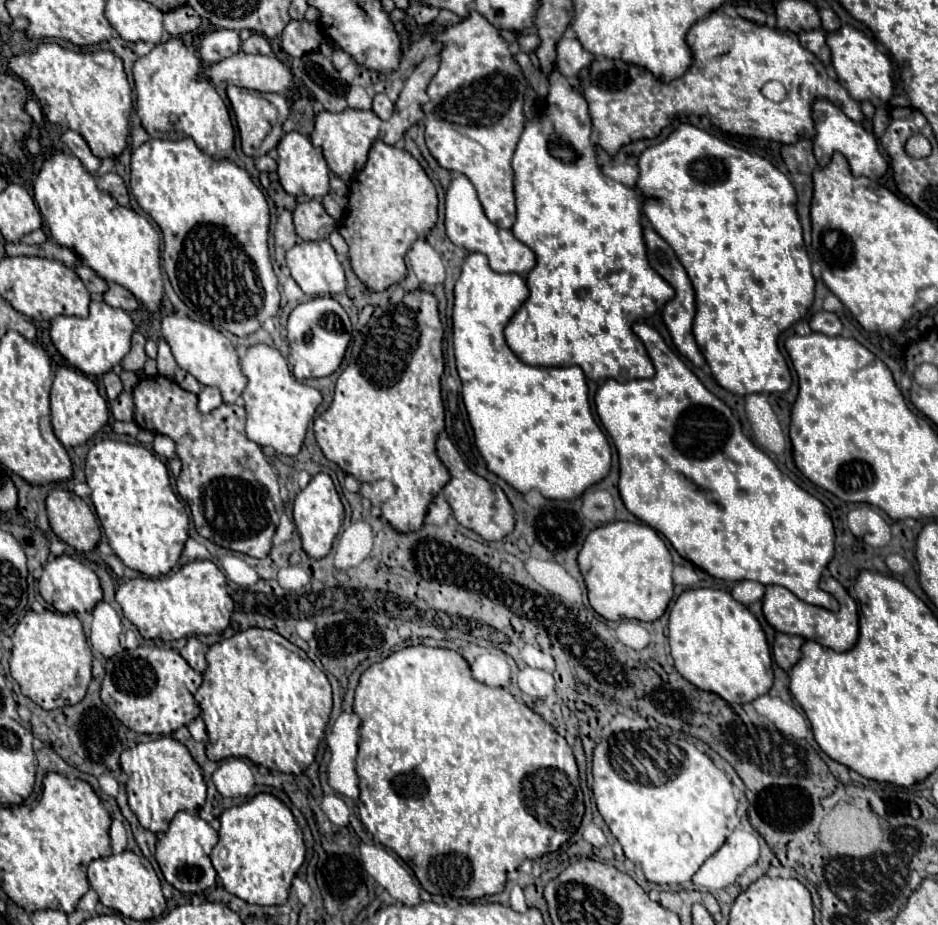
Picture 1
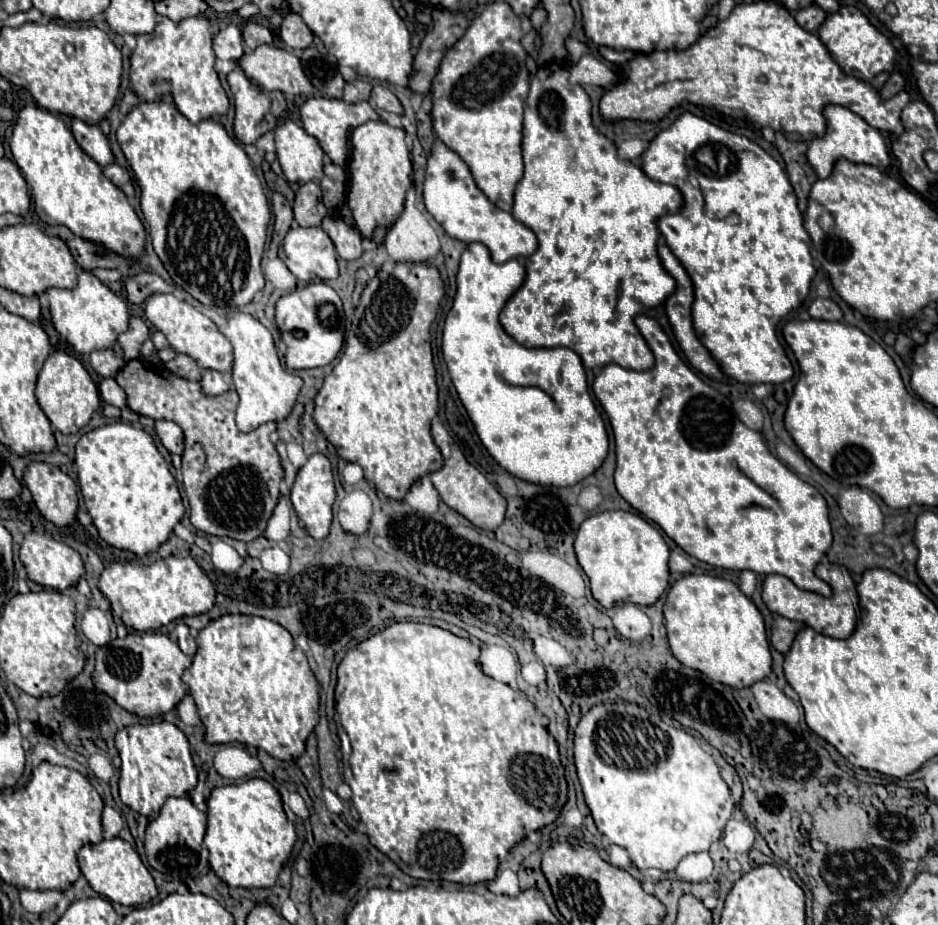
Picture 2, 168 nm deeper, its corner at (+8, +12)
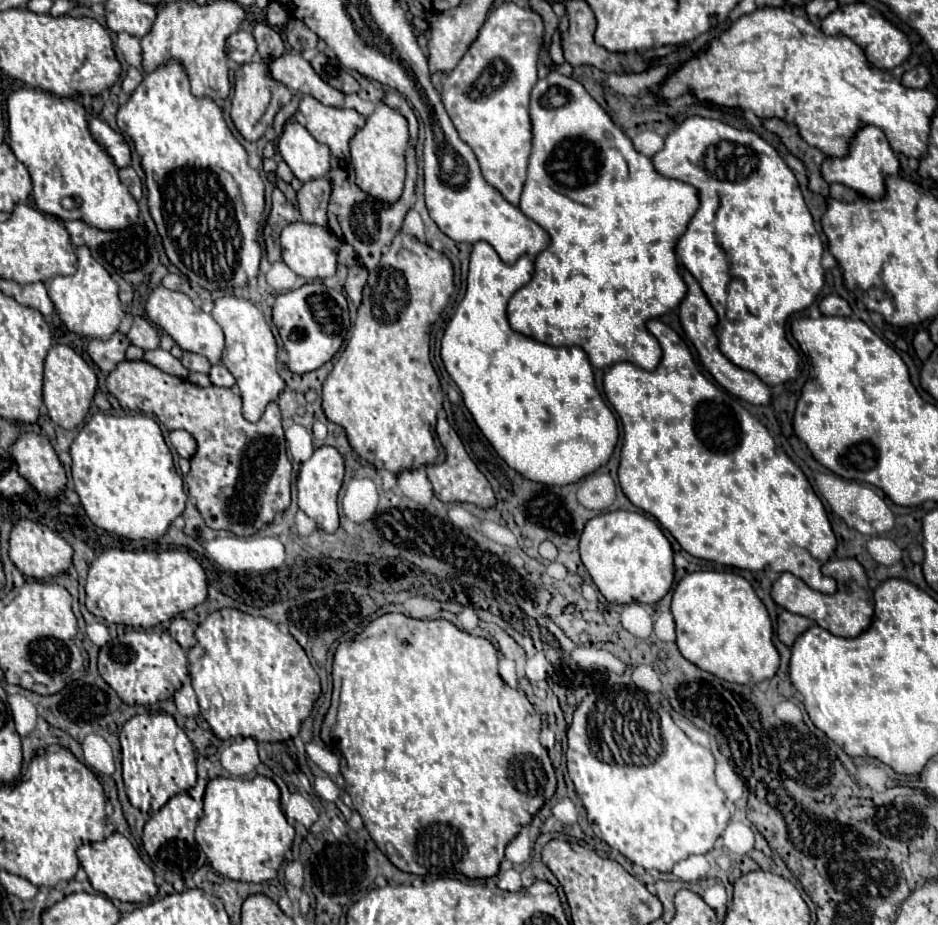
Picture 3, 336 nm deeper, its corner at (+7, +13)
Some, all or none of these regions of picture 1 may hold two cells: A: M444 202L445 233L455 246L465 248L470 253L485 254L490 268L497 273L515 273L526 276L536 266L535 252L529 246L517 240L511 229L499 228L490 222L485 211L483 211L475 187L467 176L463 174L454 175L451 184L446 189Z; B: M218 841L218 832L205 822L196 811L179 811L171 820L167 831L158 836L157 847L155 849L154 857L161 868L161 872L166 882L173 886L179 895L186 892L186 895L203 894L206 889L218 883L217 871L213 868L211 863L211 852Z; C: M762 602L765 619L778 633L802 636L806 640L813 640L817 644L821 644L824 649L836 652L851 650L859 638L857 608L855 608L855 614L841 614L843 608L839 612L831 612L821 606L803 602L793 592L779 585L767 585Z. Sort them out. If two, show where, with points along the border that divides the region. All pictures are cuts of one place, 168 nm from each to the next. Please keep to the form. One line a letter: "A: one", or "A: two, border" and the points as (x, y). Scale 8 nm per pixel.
A: one
B: one
C: one

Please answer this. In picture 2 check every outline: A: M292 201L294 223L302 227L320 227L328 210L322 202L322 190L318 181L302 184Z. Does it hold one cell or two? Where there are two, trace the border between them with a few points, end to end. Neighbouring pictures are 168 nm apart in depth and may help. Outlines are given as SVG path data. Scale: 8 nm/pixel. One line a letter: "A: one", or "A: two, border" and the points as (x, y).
A: one

